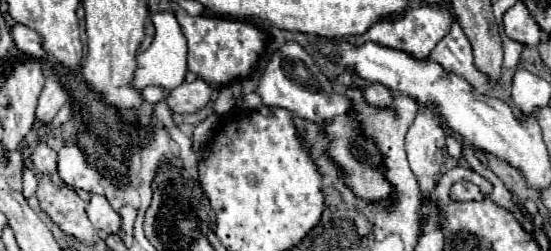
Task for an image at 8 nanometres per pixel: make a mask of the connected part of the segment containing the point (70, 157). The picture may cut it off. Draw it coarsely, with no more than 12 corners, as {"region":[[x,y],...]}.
{"region":[[76,144],[58,152],[58,176],[74,190],[102,194],[98,172]]}

